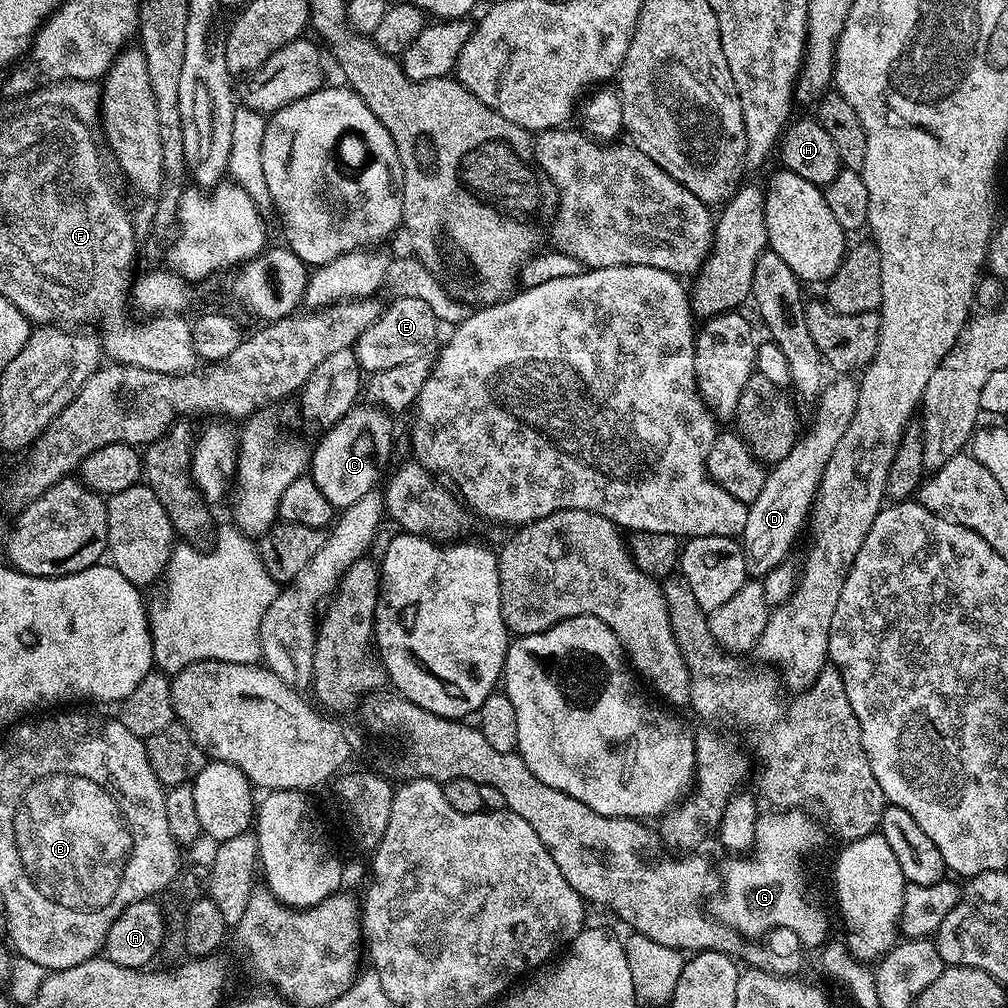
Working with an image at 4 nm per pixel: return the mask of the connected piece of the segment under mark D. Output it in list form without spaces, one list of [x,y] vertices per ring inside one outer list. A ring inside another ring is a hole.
[[[833,375],[814,402],[816,414],[812,418],[812,429],[805,436],[803,433],[790,454],[786,454],[782,462],[771,465],[770,471],[765,475],[762,494],[758,494],[754,503],[748,505],[746,526],[739,537],[749,577],[762,578],[770,574],[774,566],[789,559],[788,551],[791,550],[800,527],[803,524],[805,527],[809,519],[820,479],[826,470],[826,462],[830,462],[830,454],[834,454],[838,442],[842,442],[842,434],[846,434],[854,419],[854,410],[858,410],[859,389],[855,375]]]

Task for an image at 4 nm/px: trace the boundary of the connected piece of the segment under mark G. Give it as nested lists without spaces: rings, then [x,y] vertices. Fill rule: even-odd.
[[[768,810],[765,816],[764,813],[757,815],[751,851],[733,855],[728,858],[732,860],[725,862],[724,869],[719,869],[720,891],[711,901],[711,915],[745,938],[763,938],[774,930],[785,928],[798,934],[805,949],[819,949],[829,939],[828,916],[808,897],[808,884],[804,881],[804,859],[823,846],[824,836],[825,825],[804,810]]]

